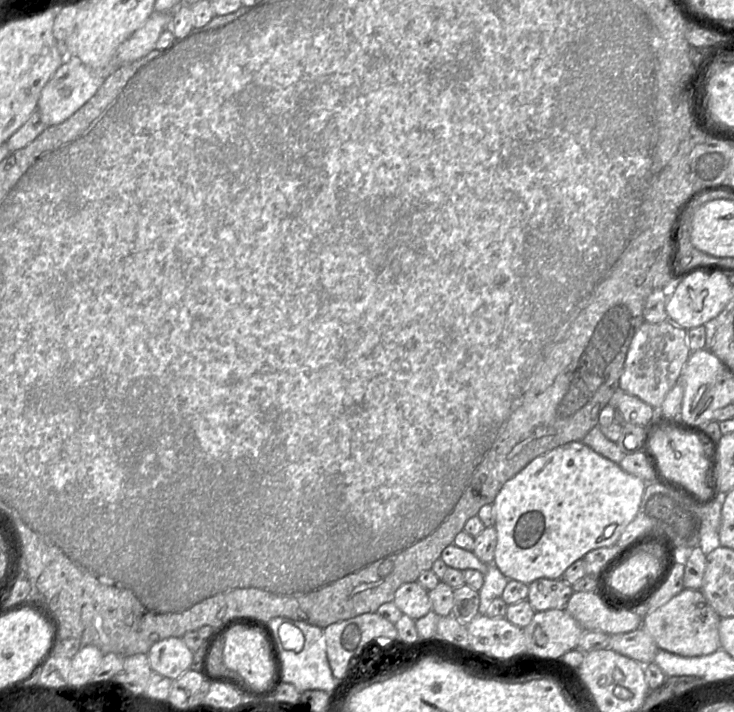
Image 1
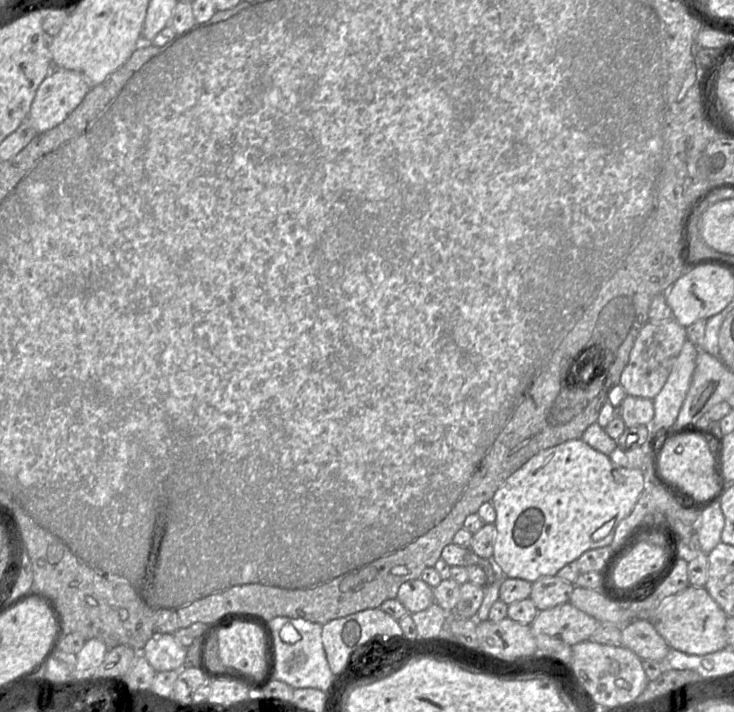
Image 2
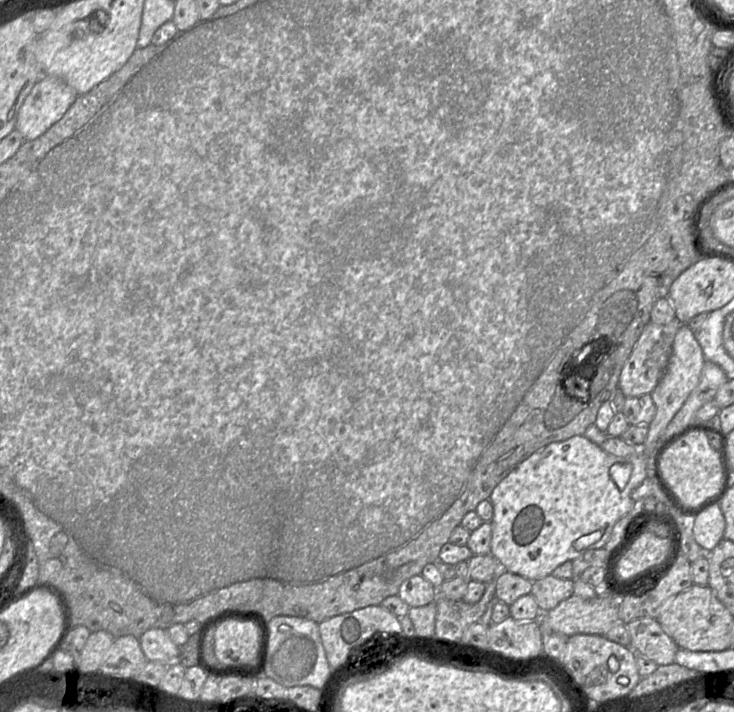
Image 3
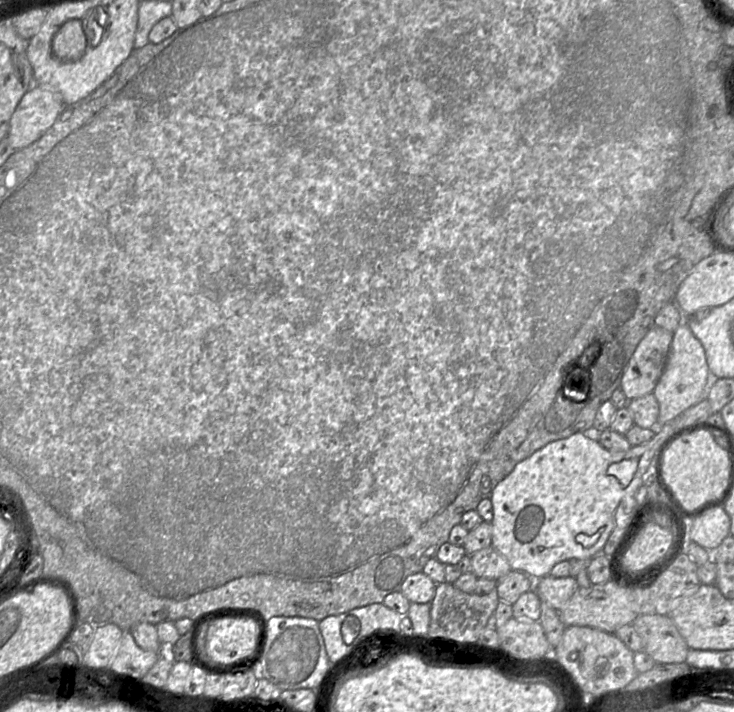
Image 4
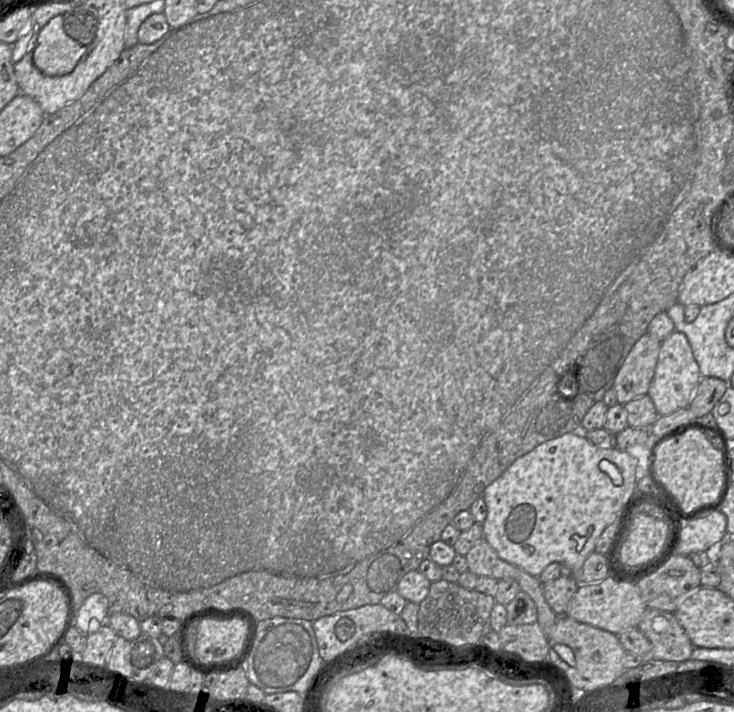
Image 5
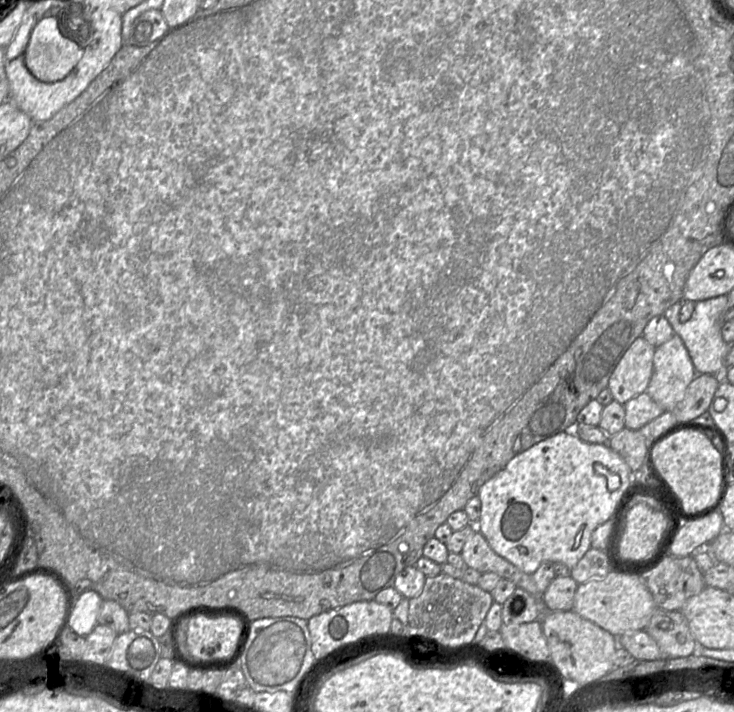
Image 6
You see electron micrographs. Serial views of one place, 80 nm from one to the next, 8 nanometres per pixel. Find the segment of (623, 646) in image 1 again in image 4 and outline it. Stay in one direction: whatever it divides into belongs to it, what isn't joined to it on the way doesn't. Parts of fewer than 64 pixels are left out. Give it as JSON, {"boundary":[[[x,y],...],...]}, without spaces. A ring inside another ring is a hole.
{"boundary":[[[639,615],[632,625],[642,638],[643,650],[656,664],[686,661],[689,647],[668,615]]]}

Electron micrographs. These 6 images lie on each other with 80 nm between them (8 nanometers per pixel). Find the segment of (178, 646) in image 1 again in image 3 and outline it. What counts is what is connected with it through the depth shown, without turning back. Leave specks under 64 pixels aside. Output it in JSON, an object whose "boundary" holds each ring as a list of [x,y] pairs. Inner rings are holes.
{"boundary":[[[164,629],[147,630],[139,637],[139,643],[148,661],[171,664],[179,656],[179,647],[172,642]]]}

